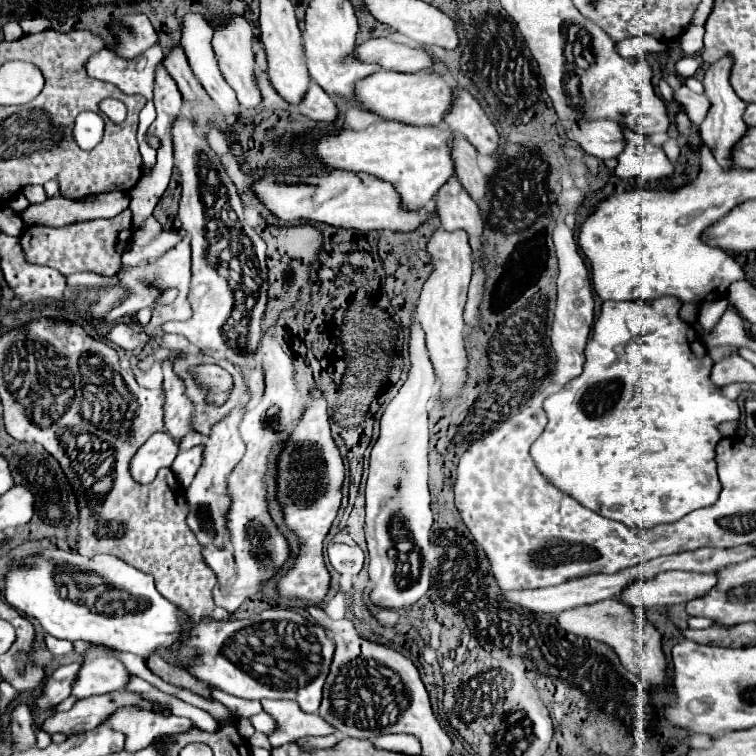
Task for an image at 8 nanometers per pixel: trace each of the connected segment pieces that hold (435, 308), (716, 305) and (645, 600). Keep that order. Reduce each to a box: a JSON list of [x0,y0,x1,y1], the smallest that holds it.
[[416,228,474,398],[697,300,726,334],[618,572,716,608]]

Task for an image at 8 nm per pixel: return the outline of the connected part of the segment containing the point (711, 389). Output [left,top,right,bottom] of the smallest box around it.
[530,298,740,528]

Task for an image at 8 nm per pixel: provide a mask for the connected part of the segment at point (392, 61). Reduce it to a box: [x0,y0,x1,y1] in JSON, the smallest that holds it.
[352,38,432,74]

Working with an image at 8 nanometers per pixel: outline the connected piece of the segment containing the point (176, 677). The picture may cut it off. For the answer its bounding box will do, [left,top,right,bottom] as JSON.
[146,652,212,700]

